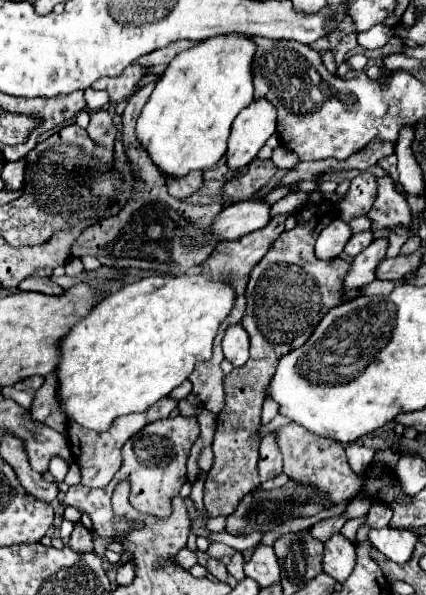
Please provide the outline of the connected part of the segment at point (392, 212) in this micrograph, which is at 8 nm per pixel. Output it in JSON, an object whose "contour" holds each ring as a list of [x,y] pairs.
{"contour":[[[390,176],[378,178],[378,196],[368,216],[374,228],[396,228],[398,224],[410,224],[410,208],[400,192],[394,190],[394,180]]]}

